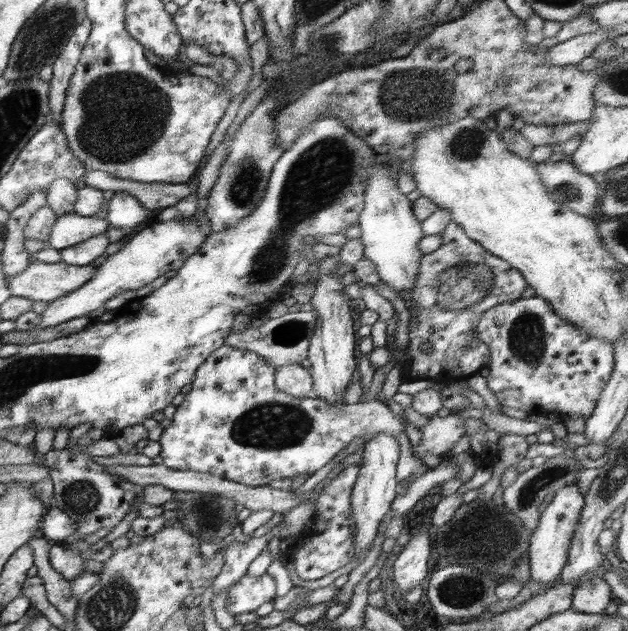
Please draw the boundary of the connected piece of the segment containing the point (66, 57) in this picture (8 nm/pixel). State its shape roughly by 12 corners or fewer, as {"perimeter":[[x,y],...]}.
{"perimeter":[[83,20],[53,66],[48,104],[60,118],[70,79],[93,26]]}

